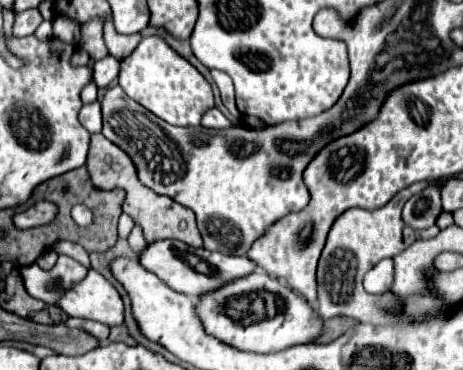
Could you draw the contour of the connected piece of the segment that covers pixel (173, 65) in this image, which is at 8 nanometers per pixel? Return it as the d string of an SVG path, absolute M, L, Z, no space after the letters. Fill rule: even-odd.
M159 36L143 38L137 48L121 60L119 86L129 98L135 98L149 112L173 126L199 126L203 112L213 106L213 90L207 80Z

